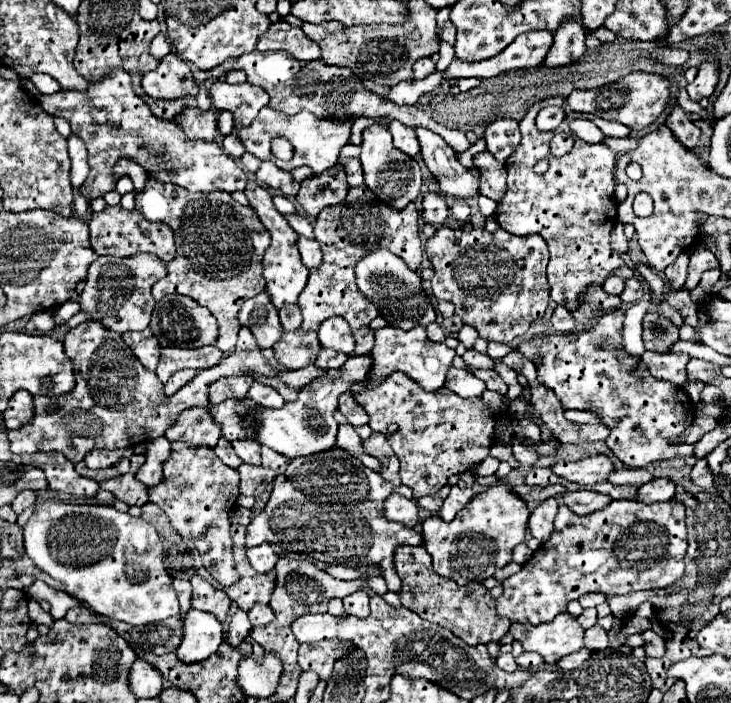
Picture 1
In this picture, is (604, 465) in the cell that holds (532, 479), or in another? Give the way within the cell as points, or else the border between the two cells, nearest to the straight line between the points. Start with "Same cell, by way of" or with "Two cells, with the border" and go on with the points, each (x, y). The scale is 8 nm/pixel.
Two cells, with the border (551, 468), (551, 471), (553, 471), (555, 475), (563, 477), (563, 479), (566, 479), (571, 483), (577, 483), (577, 485), (579, 486)

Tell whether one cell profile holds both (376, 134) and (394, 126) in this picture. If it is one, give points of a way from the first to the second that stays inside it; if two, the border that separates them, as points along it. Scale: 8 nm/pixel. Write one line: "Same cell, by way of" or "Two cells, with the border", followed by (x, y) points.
Two cells, with the border (387, 124), (387, 129), (389, 130), (389, 133), (391, 133), (392, 135), (393, 145), (400, 152), (403, 152), (405, 153), (405, 155), (414, 158)

